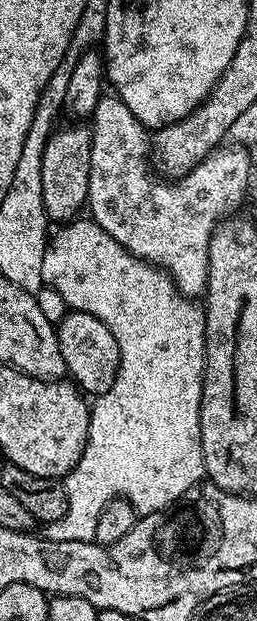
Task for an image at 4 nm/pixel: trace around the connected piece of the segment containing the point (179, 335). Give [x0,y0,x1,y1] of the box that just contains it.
[42,217,206,541]

